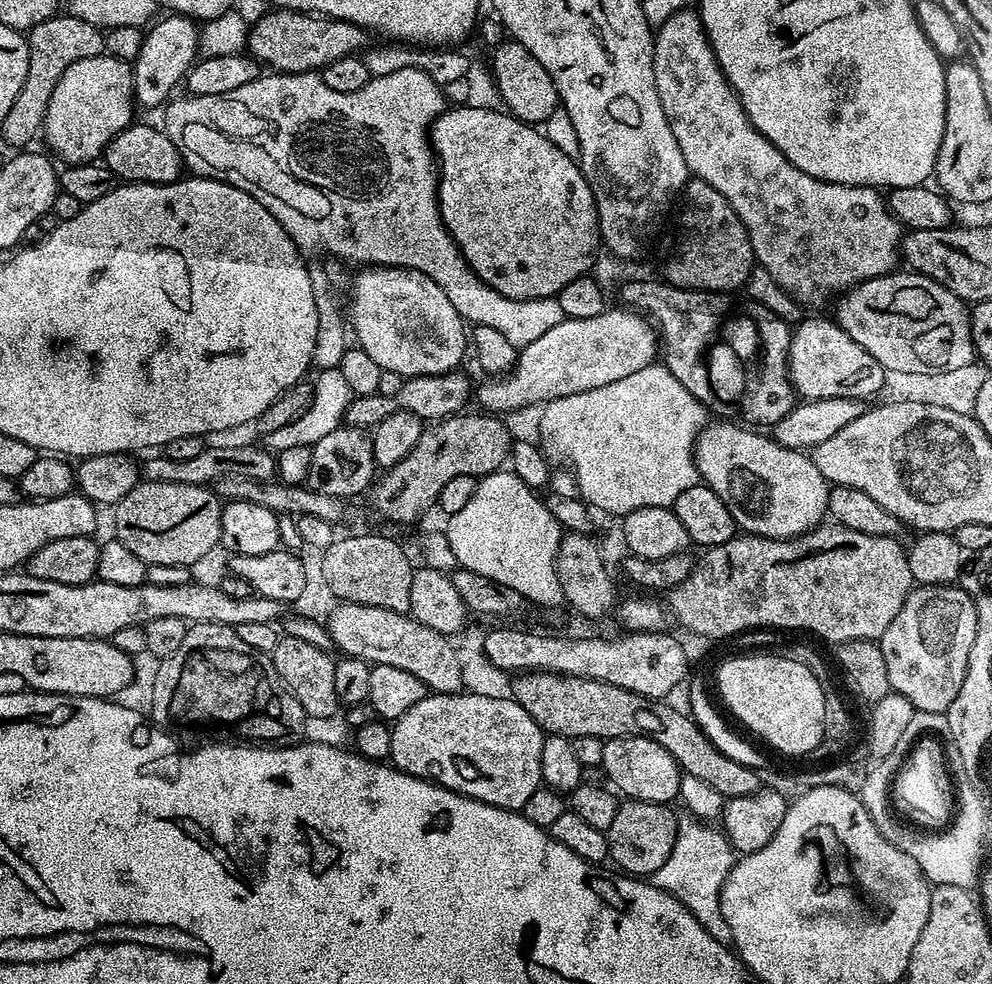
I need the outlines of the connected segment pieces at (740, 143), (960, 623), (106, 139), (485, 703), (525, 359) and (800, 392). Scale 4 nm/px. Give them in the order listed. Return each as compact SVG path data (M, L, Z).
M699 11L674 14L655 29L654 82L689 173L714 186L714 190L730 202L734 214L738 214L746 226L757 265L767 270L801 305L824 304L863 280L886 275L897 267L902 252L902 225L888 209L887 199L875 188L810 178L810 174L802 174L798 166L789 162L748 117L716 61L716 51L704 32Z
M955 583L913 587L906 602L902 602L902 610L898 610L894 622L886 626L878 641L882 658L886 658L886 674L890 674L892 691L902 694L915 706L917 712L947 713L950 702L954 702L954 698L958 698L958 690L962 690L975 633L976 607L972 596L963 587Z
M107 54L78 58L58 78L46 118L42 140L52 147L53 157L61 156L65 165L90 164L99 161L105 146L133 123L132 108L136 87L132 85L132 64Z
M474 690L438 692L414 702L406 714L391 725L390 760L400 771L423 776L452 792L460 792L490 806L523 810L530 794L542 787L542 742L546 735L522 710L517 700L488 698Z
M628 306L609 307L594 318L565 318L558 326L550 326L546 334L534 338L525 348L519 349L512 369L502 376L485 379L485 384L475 389L474 400L481 404L488 414L516 412L527 404L546 405L554 398L566 398L566 394L582 394L586 390L598 390L610 386L610 382L631 380L646 366L657 363L658 332L651 320Z
M816 316L805 318L792 328L788 351L788 376L797 397L804 400L822 398L875 397L883 386L885 368L878 359L854 342L835 319L823 320Z

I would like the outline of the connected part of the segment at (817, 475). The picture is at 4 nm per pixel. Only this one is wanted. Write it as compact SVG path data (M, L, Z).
M740 422L705 423L696 438L694 455L700 479L726 502L730 514L734 514L737 529L753 536L765 536L775 540L788 540L791 536L801 536L817 527L825 519L828 510L830 485L822 470L814 466L811 455L803 451L777 444L771 435L753 430Z

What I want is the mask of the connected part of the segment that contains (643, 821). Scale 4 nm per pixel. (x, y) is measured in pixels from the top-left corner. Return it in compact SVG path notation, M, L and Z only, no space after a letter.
M625 799L606 834L611 863L616 863L613 865L629 876L651 877L652 873L658 870L658 866L662 866L662 862L670 858L670 850L674 850L678 816L675 816L672 810L666 804Z

